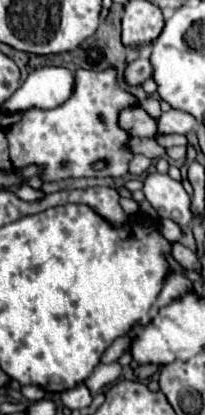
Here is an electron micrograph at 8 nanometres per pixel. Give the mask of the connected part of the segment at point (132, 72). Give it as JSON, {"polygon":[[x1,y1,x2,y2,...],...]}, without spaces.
{"polygon":[[137,58,133,62,129,62,127,70,125,70,125,80,135,86,135,84,143,84,147,78,151,78,153,70,151,70,151,62,147,58]]}

